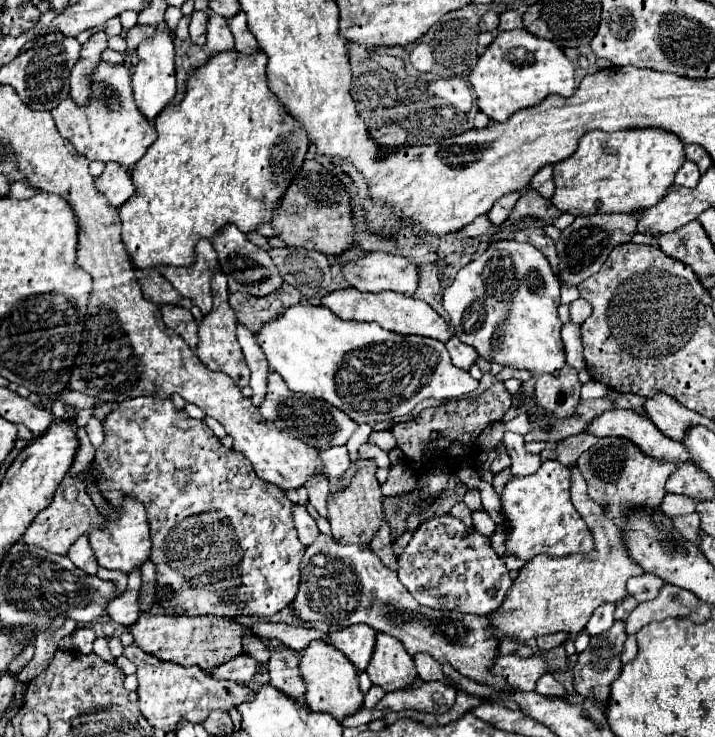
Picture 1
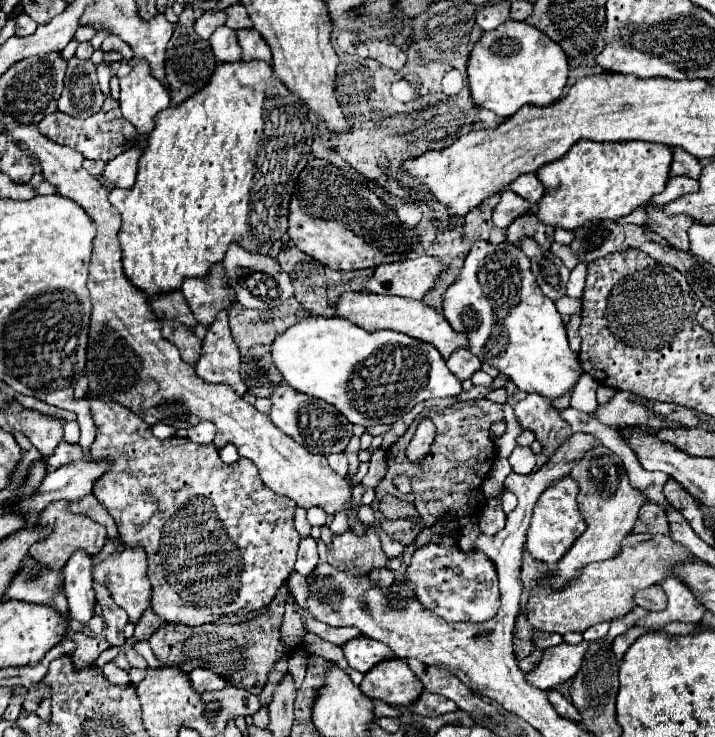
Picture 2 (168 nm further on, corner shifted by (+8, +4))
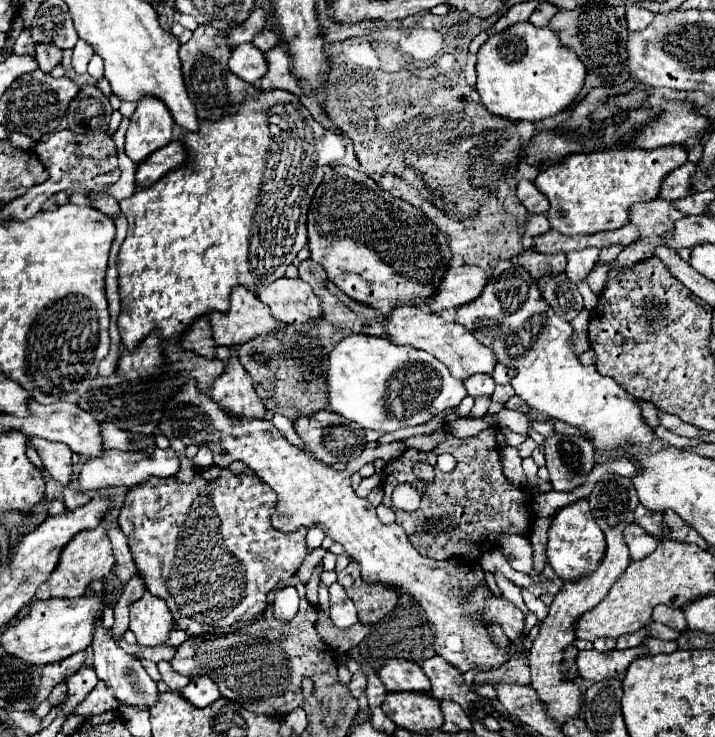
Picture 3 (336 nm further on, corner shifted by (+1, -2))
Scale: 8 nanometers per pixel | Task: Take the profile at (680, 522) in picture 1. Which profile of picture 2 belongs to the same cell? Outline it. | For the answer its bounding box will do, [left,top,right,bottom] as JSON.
[634,503,670,535]

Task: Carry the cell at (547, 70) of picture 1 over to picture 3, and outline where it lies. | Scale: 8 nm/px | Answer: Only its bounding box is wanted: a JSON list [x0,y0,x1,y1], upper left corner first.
[477,23,587,123]

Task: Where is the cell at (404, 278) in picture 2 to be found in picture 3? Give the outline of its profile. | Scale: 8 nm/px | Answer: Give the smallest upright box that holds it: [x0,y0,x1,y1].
[425,267,489,313]

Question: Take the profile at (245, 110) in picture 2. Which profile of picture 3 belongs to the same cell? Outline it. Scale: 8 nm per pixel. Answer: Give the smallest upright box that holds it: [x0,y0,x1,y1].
[117,91,345,351]

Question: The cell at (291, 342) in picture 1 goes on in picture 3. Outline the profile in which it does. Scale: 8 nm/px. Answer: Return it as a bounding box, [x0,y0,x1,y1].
[327,335,465,433]

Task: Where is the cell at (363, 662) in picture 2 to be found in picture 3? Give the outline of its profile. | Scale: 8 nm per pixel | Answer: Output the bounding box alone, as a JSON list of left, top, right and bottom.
[379,659,431,695]

